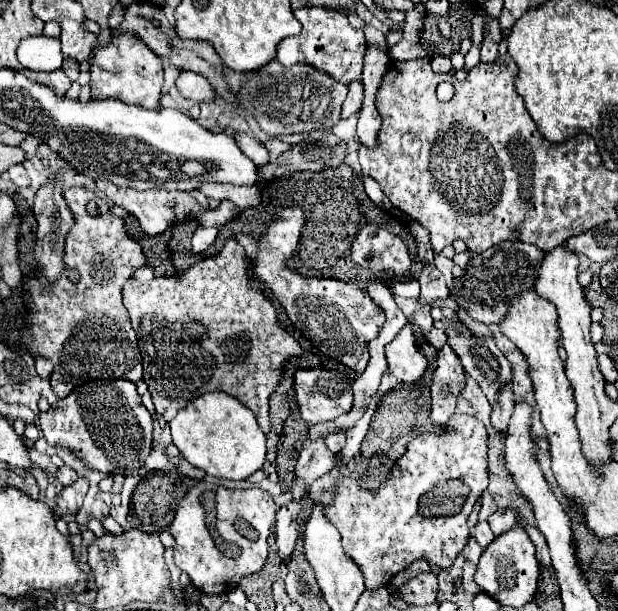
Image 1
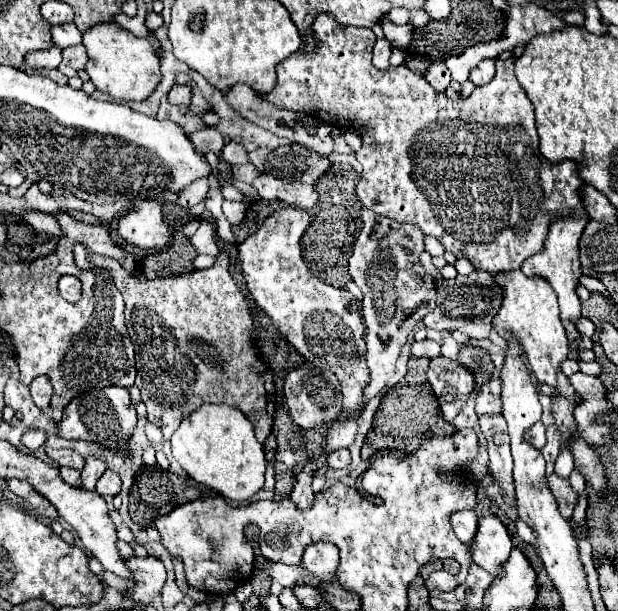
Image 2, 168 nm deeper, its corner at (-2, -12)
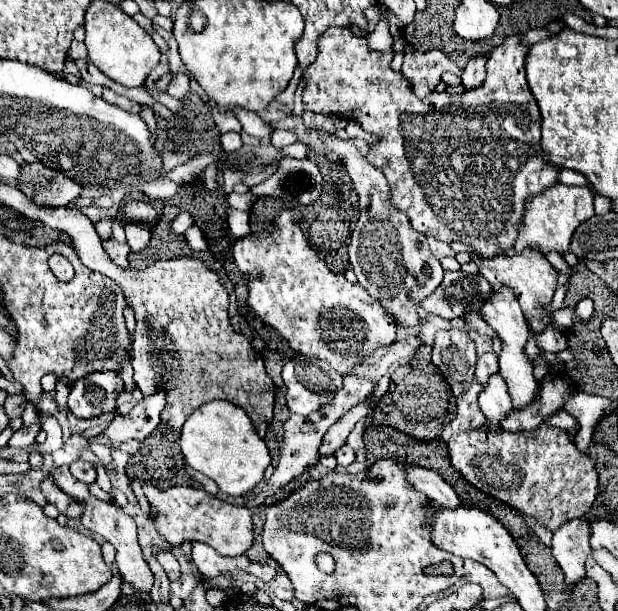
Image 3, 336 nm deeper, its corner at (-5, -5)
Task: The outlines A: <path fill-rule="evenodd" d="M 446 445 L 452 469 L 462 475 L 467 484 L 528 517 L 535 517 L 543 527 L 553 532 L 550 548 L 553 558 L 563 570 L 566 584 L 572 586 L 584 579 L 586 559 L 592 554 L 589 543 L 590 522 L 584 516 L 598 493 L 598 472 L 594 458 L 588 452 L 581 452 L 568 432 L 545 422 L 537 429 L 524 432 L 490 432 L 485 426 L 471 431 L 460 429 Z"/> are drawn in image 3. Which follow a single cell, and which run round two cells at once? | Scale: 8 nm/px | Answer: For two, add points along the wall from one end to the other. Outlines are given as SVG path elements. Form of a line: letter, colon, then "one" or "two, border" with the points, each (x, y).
A: two, border (583, 516), (568, 520), (553, 532)

